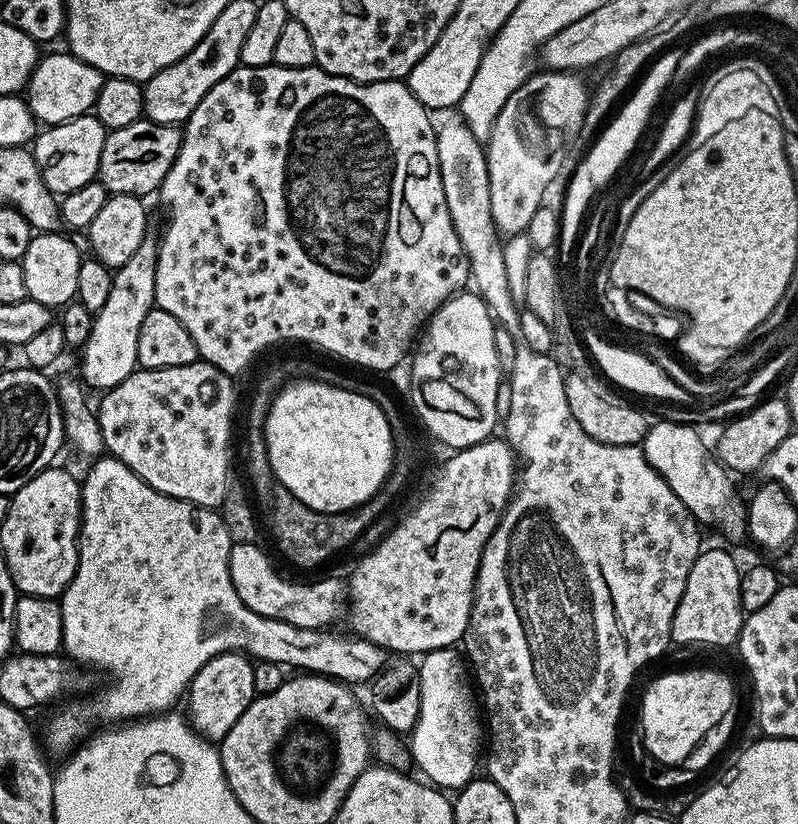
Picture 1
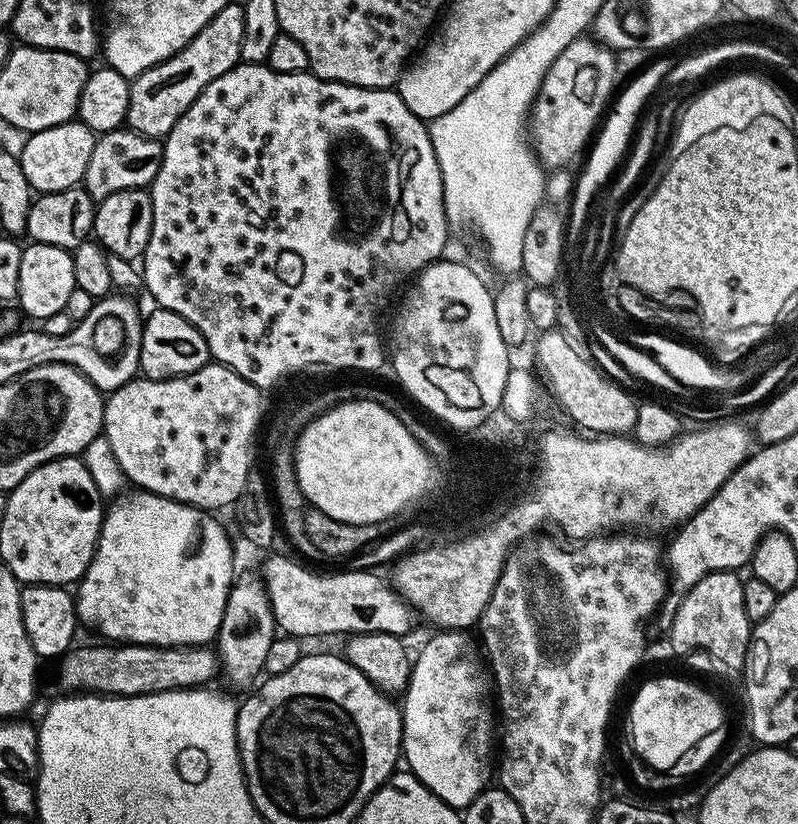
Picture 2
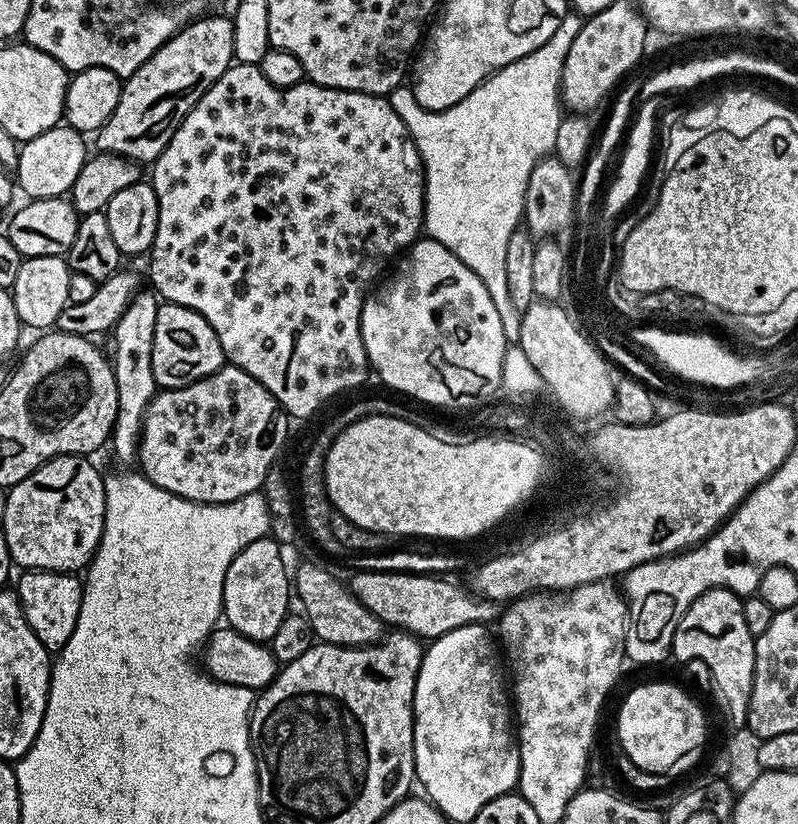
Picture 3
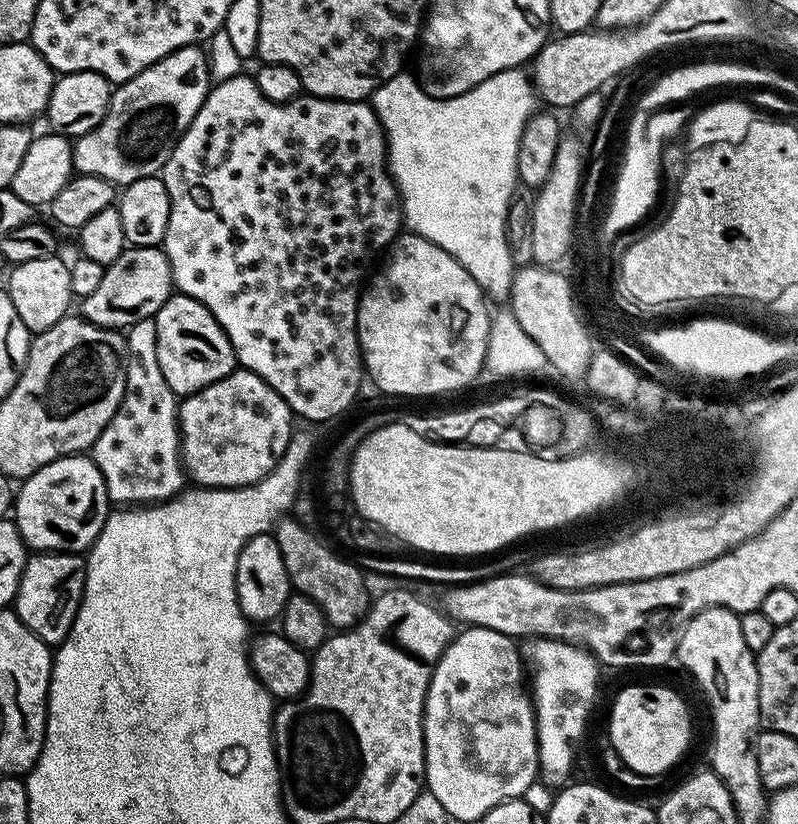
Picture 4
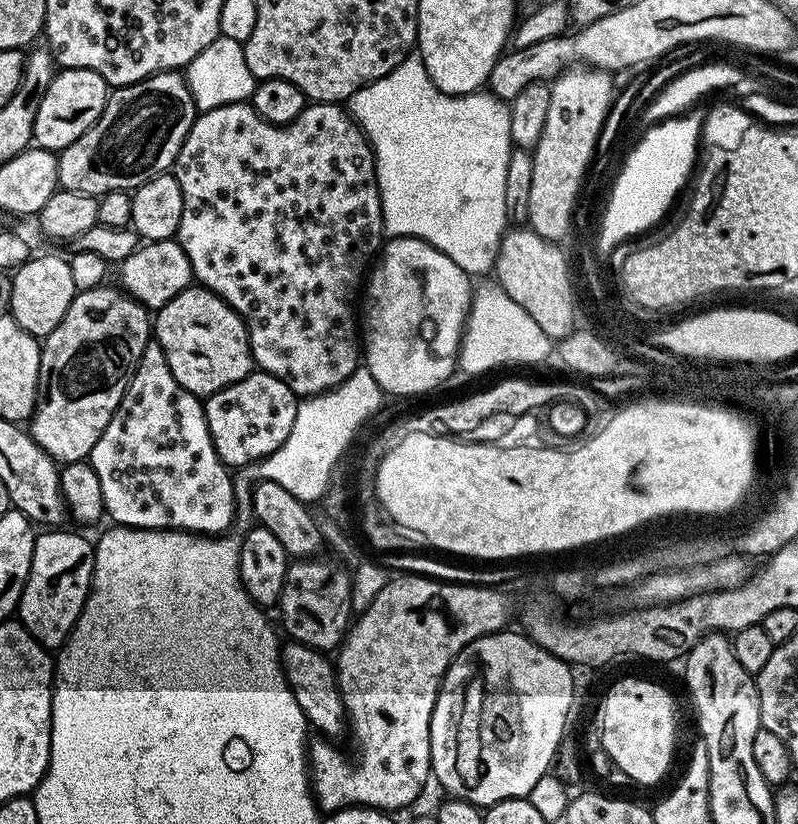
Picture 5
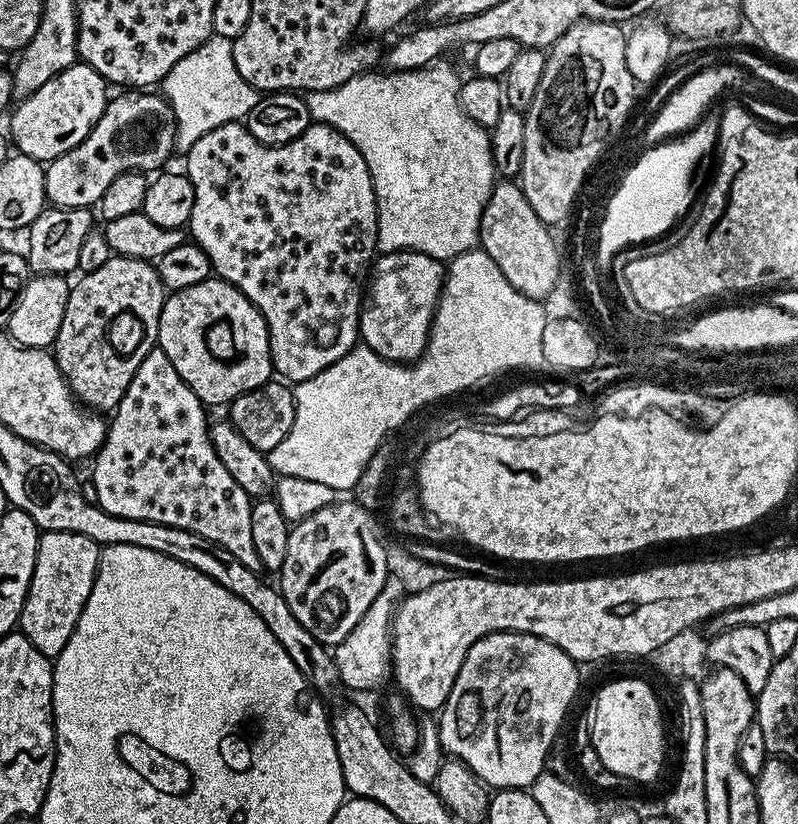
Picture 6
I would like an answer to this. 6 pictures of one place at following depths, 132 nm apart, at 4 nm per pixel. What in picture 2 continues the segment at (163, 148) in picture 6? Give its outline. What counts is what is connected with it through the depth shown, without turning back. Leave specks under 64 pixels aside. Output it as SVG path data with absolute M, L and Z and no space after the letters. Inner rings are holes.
M230 2L214 18L210 18L207 26L199 32L178 54L166 58L141 76L131 81L130 106L128 107L127 127L143 136L163 138L186 114L186 110L222 74L226 74L241 63L242 30L244 29L244 5Z

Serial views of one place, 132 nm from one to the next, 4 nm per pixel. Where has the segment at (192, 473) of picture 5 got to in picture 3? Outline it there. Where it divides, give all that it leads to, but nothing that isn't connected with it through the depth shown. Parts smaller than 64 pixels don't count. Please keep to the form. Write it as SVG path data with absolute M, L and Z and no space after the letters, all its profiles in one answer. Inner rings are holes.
M141 290L126 306L122 318L118 318L114 329L116 345L110 351L114 378L118 386L118 414L112 427L110 449L121 460L121 465L128 464L137 459L140 451L140 431L144 425L144 415L150 402L156 396L158 385L154 378L152 355L154 354L154 322L158 322L158 310L161 301L155 292Z

